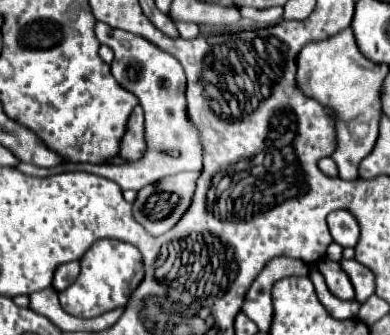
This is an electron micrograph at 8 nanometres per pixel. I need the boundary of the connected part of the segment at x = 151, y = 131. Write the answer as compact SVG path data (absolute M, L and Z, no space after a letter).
M95 23L95 37L102 45L109 45L115 51L115 59L111 63L111 75L115 81L133 93L139 99L139 105L145 111L145 153L137 161L125 161L121 165L93 165L93 163L63 163L53 168L35 167L19 163L19 169L31 177L49 177L51 175L85 171L93 173L109 181L115 181L121 189L139 191L149 183L159 181L161 177L175 173L197 173L197 179L203 169L203 146L199 143L199 133L193 129L187 113L185 113L185 73L179 67L177 59L147 39L135 37L127 31L113 29L107 23Z

